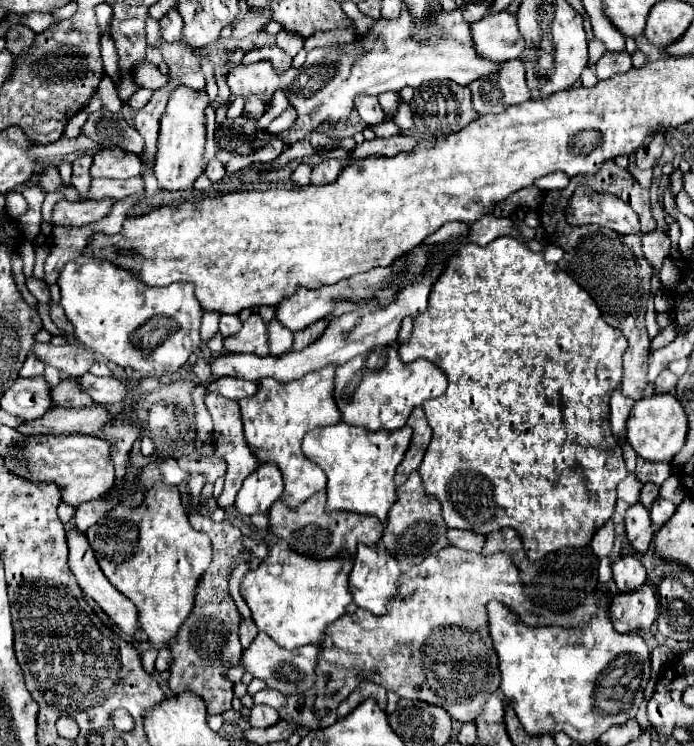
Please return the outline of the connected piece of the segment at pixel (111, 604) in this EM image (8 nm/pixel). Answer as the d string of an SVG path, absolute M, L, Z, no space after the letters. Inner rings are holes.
M77 530L69 532L69 534L67 534L67 544L69 544L69 566L71 566L71 572L75 574L75 578L77 578L79 586L81 586L81 590L83 590L87 596L91 596L91 598L101 606L101 610L103 610L125 634L129 634L129 636L133 638L135 632L141 630L141 624L137 622L137 608L133 606L133 602L129 602L121 592L117 592L117 590L111 586L111 582L105 578L105 574L103 574L101 568L97 566L95 554L93 554L93 550L91 550L91 546L89 546L89 542L87 542L87 538L85 538L83 532L77 532Z

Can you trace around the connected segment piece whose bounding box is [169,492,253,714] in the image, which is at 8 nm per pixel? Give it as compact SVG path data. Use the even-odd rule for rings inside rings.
M183 492L183 508L189 516L189 522L195 530L209 534L213 546L213 560L209 570L201 576L195 596L195 608L181 624L179 634L169 650L173 650L173 662L169 666L171 678L169 688L173 692L183 692L191 688L201 698L205 698L207 714L223 714L231 710L233 700L233 682L225 676L229 668L233 668L241 658L241 642L239 642L239 626L241 626L241 612L235 606L235 600L229 594L229 574L235 568L235 558L239 554L253 554L243 546L243 534L231 522L213 522L209 516L193 514L189 510L189 502L185 502L187 494Z

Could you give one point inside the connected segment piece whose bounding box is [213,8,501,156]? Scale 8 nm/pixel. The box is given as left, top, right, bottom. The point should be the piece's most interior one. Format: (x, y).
(403, 52)

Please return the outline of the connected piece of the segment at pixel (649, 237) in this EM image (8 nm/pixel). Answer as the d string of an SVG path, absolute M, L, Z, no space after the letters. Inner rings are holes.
M655 228L655 230L643 234L641 246L643 246L643 254L645 254L647 262L651 262L651 266L653 266L653 272L661 274L663 262L673 256L669 236L661 228Z

